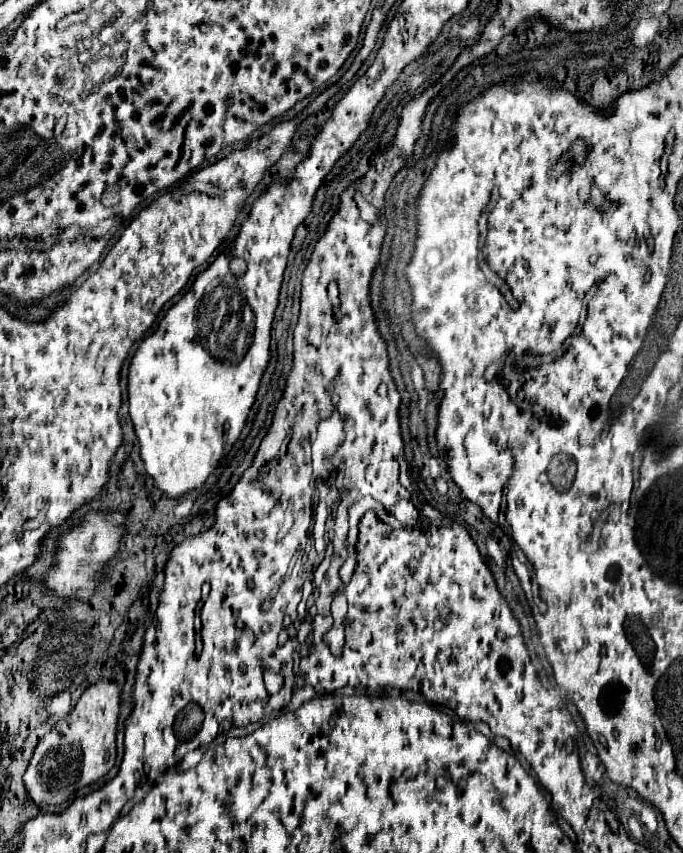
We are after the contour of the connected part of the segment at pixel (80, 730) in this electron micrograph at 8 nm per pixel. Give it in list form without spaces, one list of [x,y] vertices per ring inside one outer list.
[[[100,680],[84,690],[72,712],[38,742],[30,766],[24,774],[28,796],[36,806],[64,804],[72,794],[72,784],[92,784],[102,778],[116,762],[116,724],[122,704],[122,686]]]

